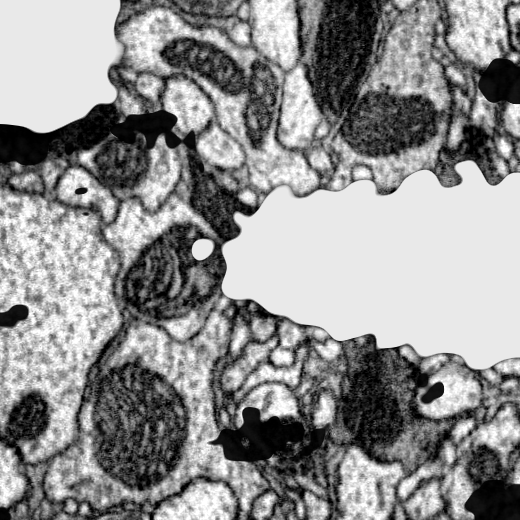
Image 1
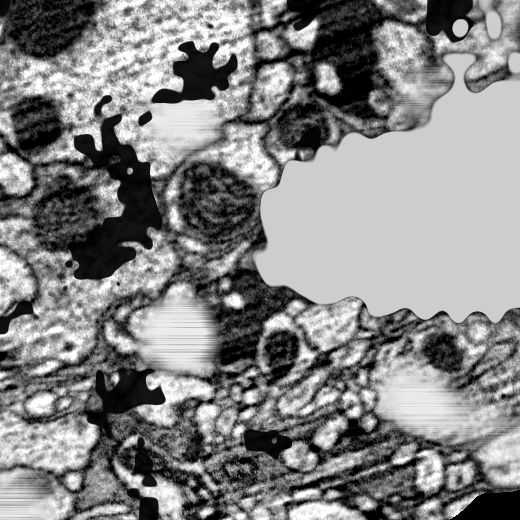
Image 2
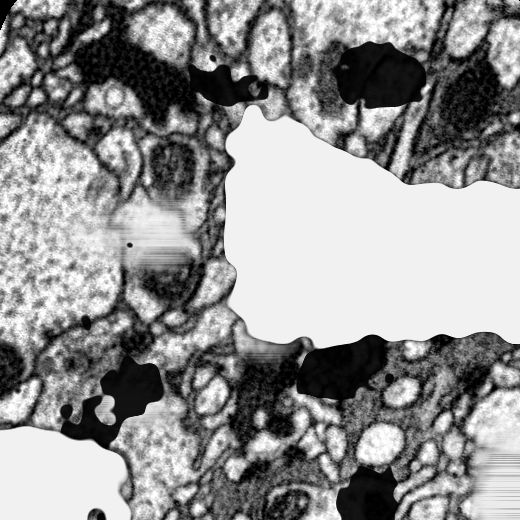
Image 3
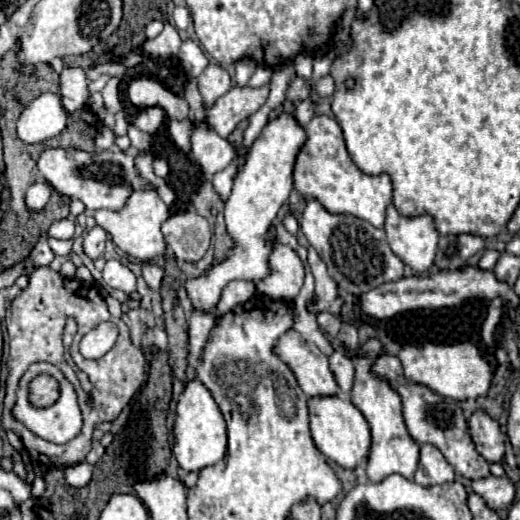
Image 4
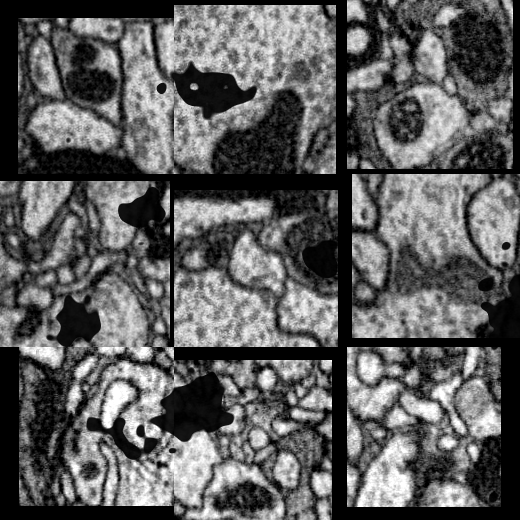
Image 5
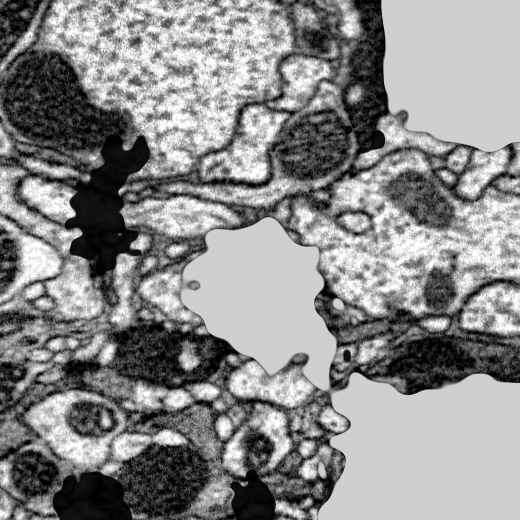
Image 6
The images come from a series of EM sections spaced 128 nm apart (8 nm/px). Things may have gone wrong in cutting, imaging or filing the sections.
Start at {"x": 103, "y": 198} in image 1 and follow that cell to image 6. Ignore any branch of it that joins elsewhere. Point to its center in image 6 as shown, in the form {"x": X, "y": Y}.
{"x": 299, "y": 75}

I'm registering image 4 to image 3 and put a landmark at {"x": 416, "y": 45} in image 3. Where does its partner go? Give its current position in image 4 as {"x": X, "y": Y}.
{"x": 204, "y": 488}

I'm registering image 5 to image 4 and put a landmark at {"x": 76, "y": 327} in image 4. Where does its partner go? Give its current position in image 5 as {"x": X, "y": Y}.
{"x": 106, "y": 490}

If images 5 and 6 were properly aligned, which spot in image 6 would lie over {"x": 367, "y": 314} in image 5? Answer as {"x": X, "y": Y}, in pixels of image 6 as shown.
{"x": 408, "y": 181}

